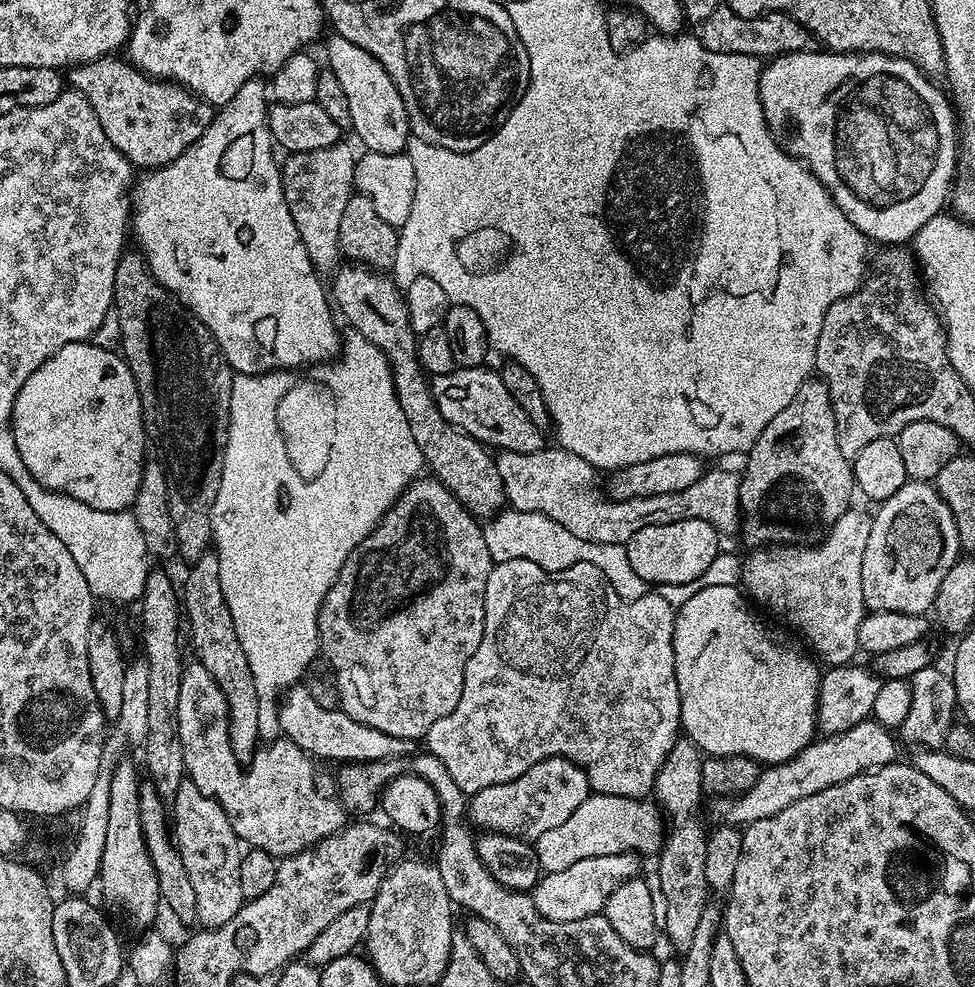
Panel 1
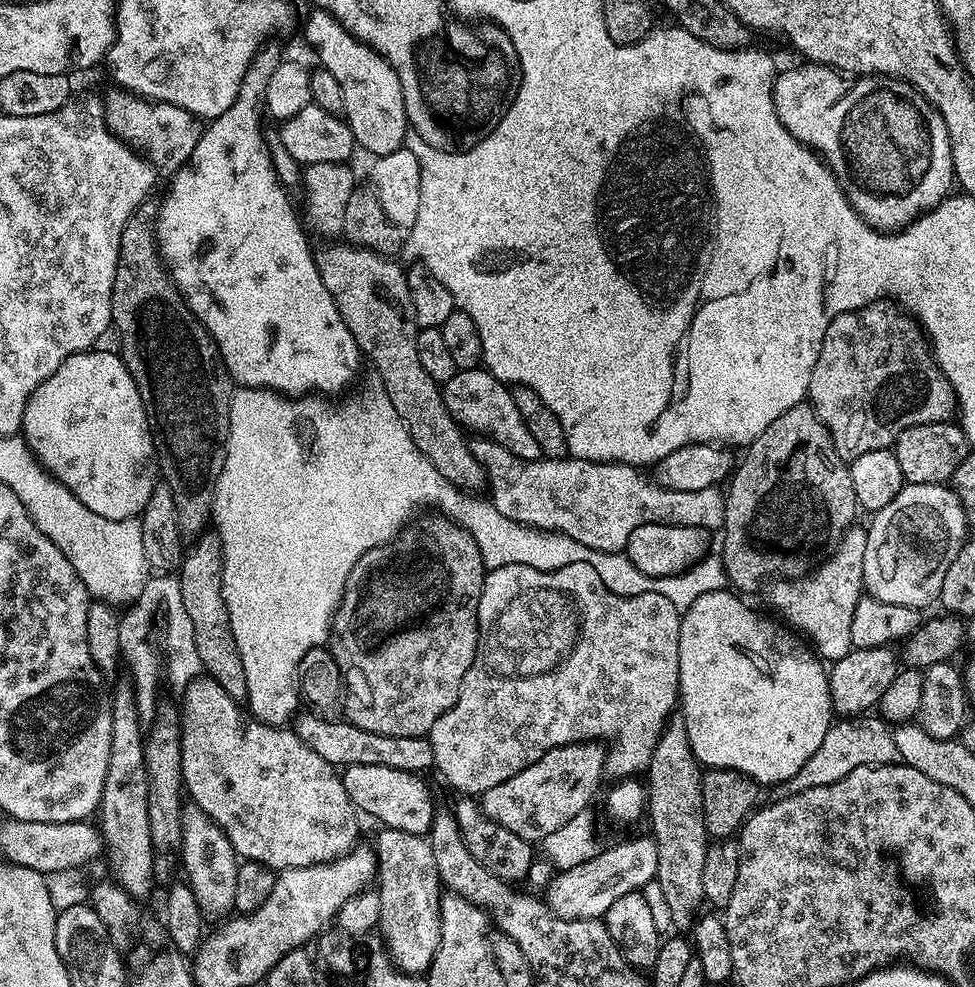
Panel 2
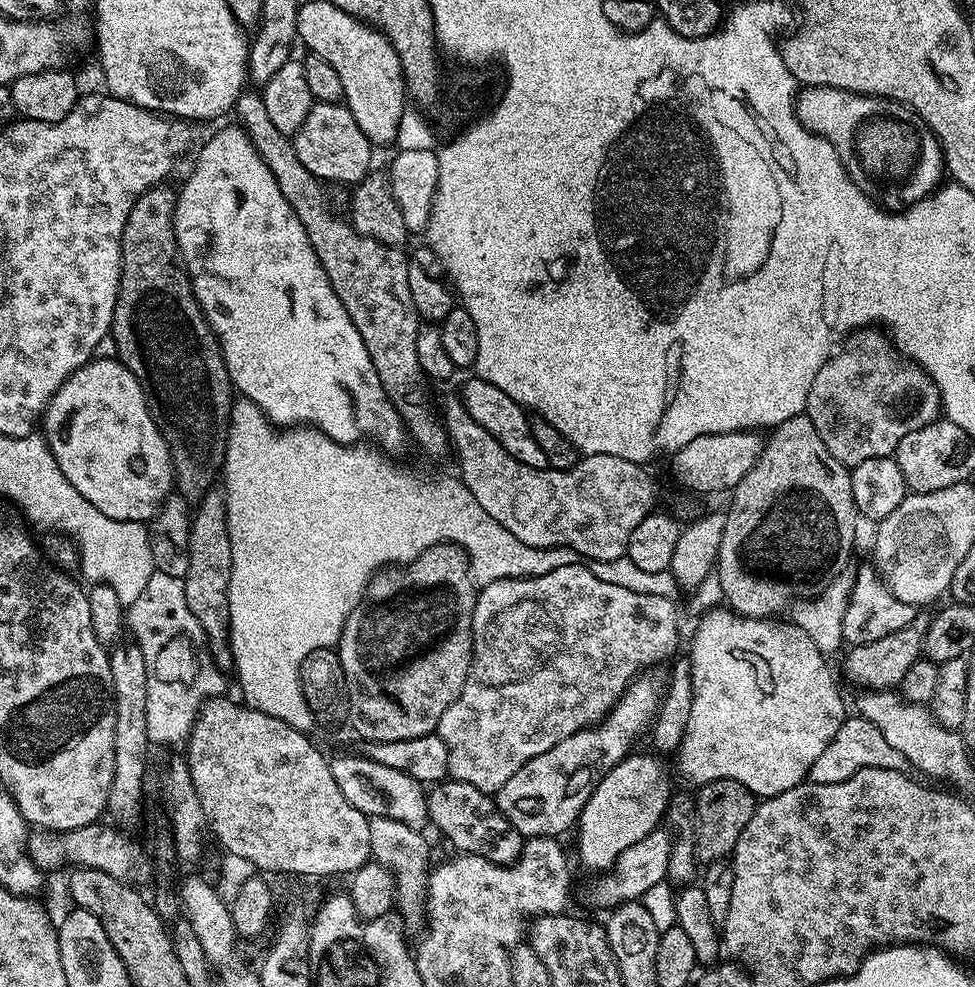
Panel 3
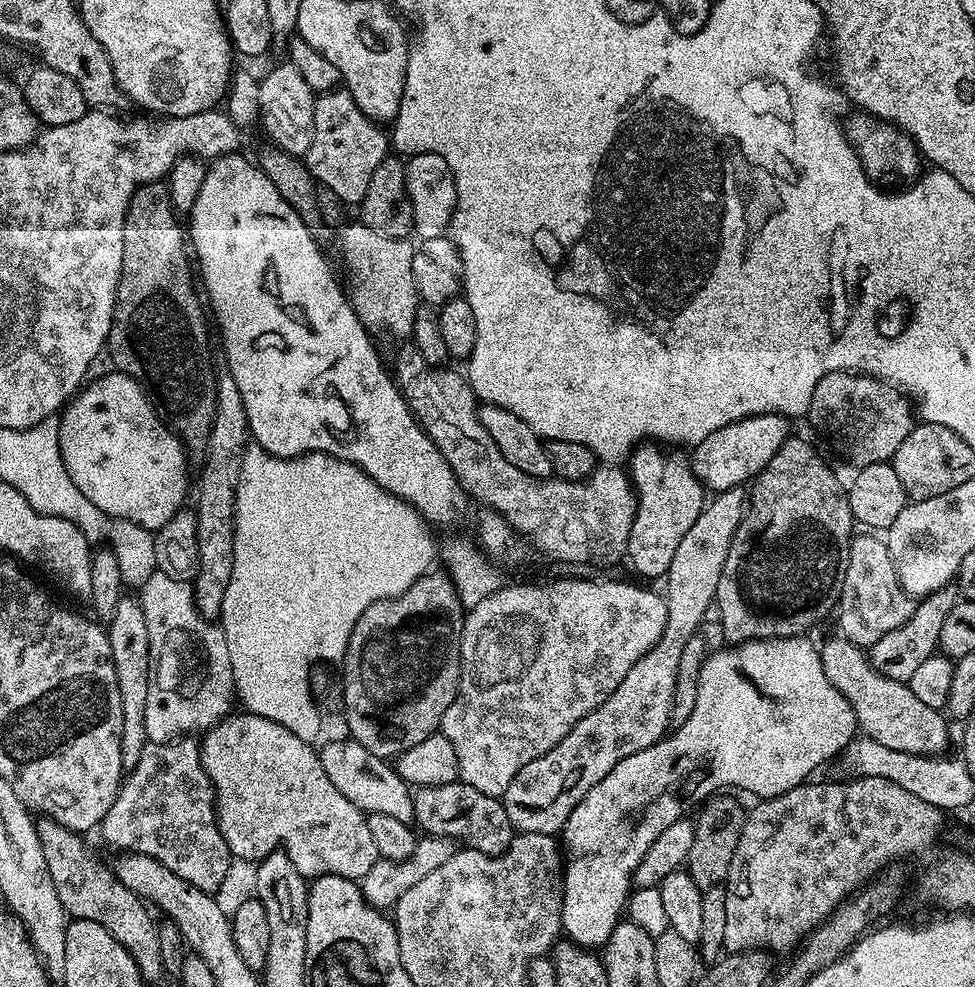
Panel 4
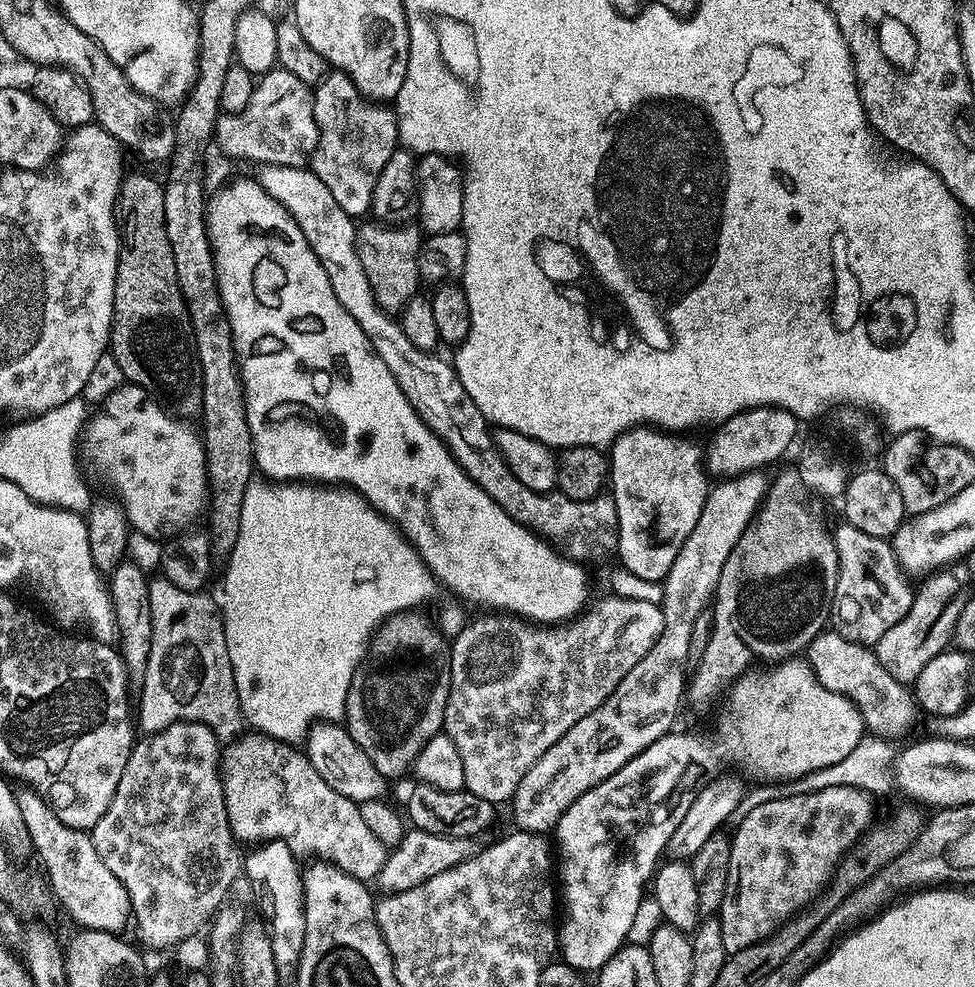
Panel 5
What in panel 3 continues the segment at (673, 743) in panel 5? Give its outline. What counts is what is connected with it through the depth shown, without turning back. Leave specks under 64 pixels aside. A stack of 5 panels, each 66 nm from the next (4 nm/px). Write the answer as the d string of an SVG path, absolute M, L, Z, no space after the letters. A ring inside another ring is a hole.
M727 606L707 609L701 616L704 617L701 618L700 625L697 626L696 633L692 636L692 649L687 649L686 652L694 684L694 706L690 706L690 723L686 726L686 734L682 738L680 747L674 753L674 759L676 759L677 766L680 767L681 774L693 786L709 784L715 780L742 782L742 786L746 786L746 790L750 790L757 798L777 796L794 786L805 783L808 780L810 766L814 766L814 762L820 757L822 750L826 750L826 746L830 746L830 738L834 738L834 734L838 734L838 730L846 718L844 700L840 697L840 688L836 685L835 678L832 677L831 666L824 661L827 660L825 653L820 652L818 646L814 646L810 634L806 634L806 630L799 628L795 622L783 624L783 619L780 618L755 620L749 616L740 616ZM636 755L625 756L605 776L600 777L586 806L580 811L580 819L575 825L576 852L580 855L581 862L586 867L593 868L596 874L611 869L615 865L616 859L622 854L622 850L634 846L634 842L642 842L642 838L646 838L646 834L661 827L663 820L660 819L663 818L664 811L666 811L665 816L669 811L668 799L672 796L672 784L670 781L664 780L663 774L660 773L660 764L655 760L657 757L655 755L652 755L653 757Z

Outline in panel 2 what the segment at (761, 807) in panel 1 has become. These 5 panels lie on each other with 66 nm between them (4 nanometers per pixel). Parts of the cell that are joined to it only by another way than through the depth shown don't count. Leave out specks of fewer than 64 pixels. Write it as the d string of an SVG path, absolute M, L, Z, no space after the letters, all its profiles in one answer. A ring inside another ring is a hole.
M861 714L837 719L826 734L822 746L814 750L810 762L806 762L806 766L802 766L802 770L798 770L798 774L794 774L794 778L787 781L787 791L801 792L810 790L814 786L830 786L846 778L850 770L858 770L858 766L874 766L899 761L900 755L898 746L894 746L892 728L879 715L876 715L877 717L872 715L876 714Z

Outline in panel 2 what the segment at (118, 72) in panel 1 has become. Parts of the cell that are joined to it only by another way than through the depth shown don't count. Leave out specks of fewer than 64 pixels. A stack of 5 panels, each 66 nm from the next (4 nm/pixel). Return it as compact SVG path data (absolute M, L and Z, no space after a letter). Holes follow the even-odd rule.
M112 90L109 96L105 95L103 97L103 101L104 117L112 135L117 136L119 140L124 141L131 148L139 150L144 159L156 169L157 173L176 173L182 165L187 164L188 159L194 154L194 146L198 146L202 131L202 121L199 116L190 114L173 104L145 100L142 96L134 96L132 93L123 90Z

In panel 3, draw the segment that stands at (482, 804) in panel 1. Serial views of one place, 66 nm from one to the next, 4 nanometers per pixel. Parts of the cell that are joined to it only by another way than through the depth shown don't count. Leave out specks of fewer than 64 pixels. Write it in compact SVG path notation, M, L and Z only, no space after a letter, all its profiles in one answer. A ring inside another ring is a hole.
M641 674L628 685L618 702L604 719L591 728L583 728L570 738L562 738L558 746L530 758L518 774L512 775L506 786L494 793L498 810L525 838L530 836L559 837L580 819L580 811L586 806L590 794L600 777L605 776L620 760L633 751L632 743L651 729L660 709L662 684L649 674Z

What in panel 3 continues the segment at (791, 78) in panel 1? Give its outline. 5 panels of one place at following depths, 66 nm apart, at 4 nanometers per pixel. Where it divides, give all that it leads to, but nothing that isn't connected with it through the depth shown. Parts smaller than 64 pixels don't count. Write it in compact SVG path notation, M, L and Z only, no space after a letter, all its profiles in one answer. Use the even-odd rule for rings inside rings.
M808 86L795 97L794 111L796 119L801 120L805 128L824 136L832 143L850 178L877 204L889 210L903 210L940 187L946 172L940 144L922 117L917 116L907 104L885 100L883 96L863 96L837 88Z

